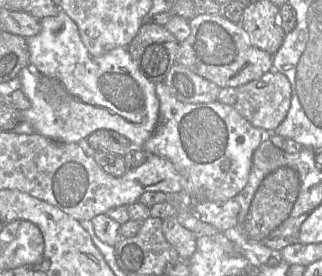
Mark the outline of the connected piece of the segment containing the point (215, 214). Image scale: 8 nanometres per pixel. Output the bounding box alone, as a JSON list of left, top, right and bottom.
[192,199,240,232]

